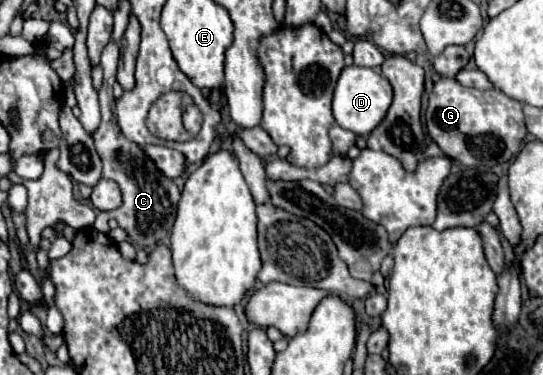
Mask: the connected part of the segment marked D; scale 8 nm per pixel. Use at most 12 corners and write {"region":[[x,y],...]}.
{"region":[[343,67],[335,85],[339,127],[367,137],[393,89],[375,69]]}

